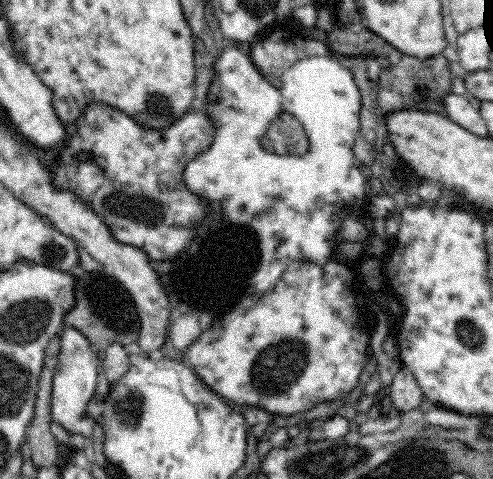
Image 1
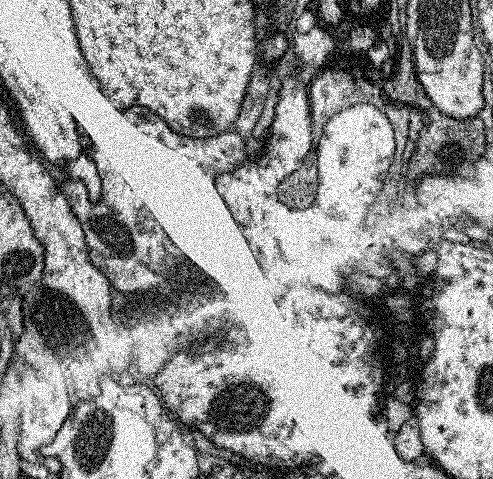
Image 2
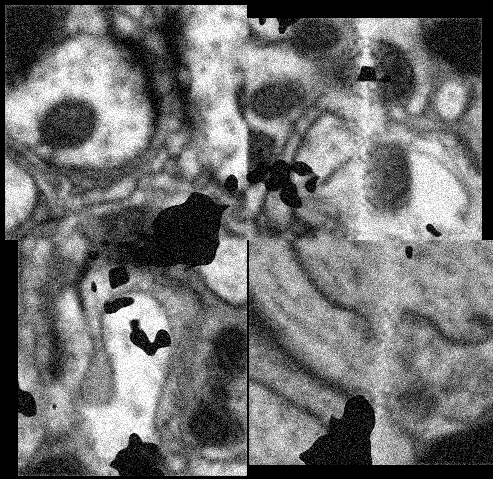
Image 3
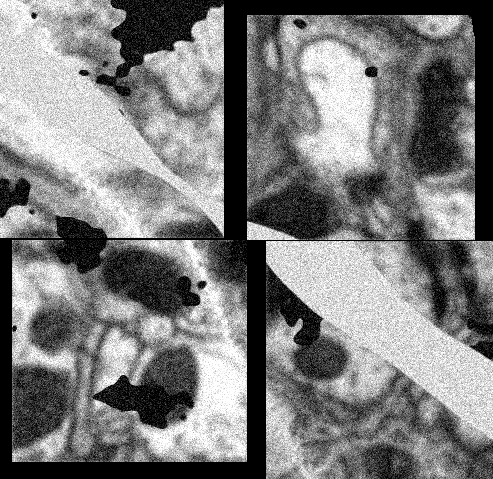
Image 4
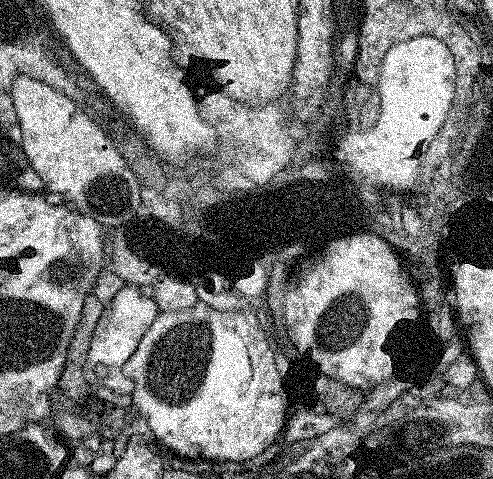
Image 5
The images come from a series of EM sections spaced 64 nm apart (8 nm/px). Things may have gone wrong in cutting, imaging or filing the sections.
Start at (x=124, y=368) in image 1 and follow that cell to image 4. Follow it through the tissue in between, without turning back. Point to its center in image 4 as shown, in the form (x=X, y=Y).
(x=154, y=329)

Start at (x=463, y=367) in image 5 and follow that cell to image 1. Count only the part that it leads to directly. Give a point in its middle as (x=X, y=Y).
(x=406, y=392)

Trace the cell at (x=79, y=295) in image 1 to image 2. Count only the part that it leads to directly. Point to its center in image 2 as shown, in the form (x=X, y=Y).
(x=58, y=338)

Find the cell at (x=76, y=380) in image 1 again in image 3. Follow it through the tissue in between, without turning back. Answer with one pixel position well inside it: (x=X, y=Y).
(x=325, y=145)

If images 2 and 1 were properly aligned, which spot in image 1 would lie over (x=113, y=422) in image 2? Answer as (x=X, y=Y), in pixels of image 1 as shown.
(x=148, y=394)

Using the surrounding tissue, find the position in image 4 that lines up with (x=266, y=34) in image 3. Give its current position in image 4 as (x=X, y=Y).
(x=27, y=245)

